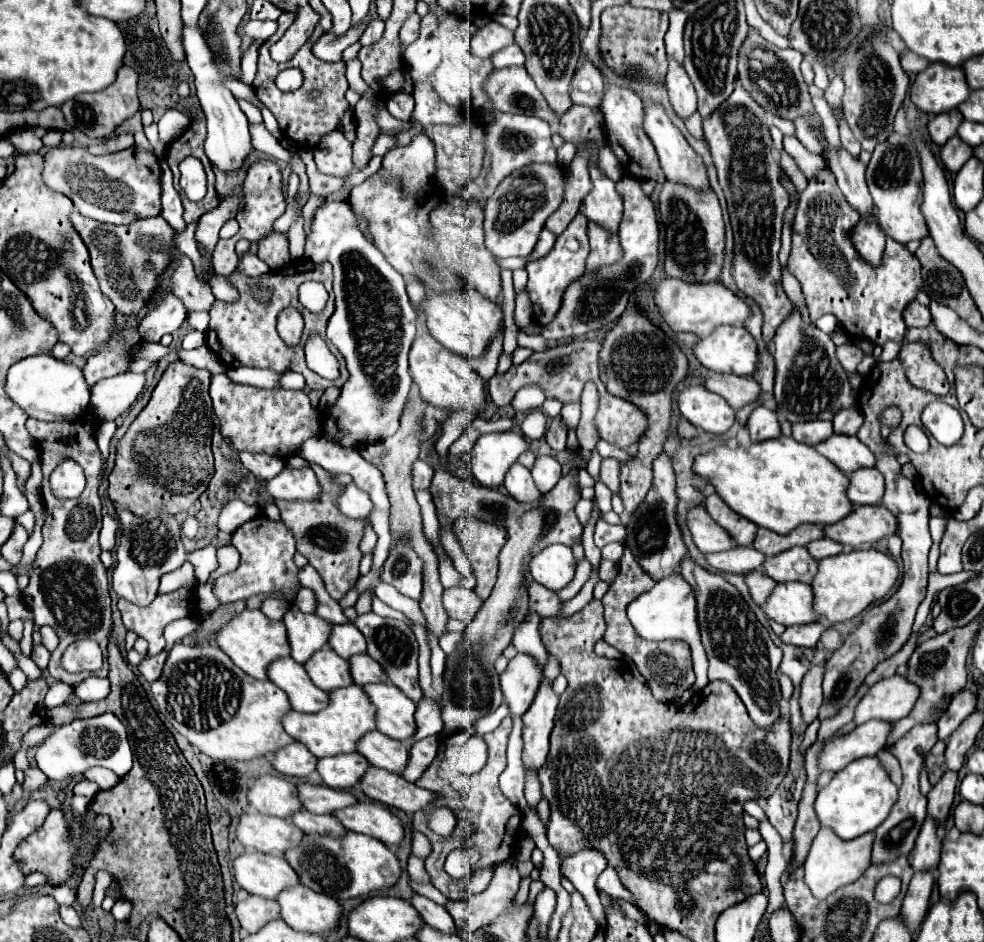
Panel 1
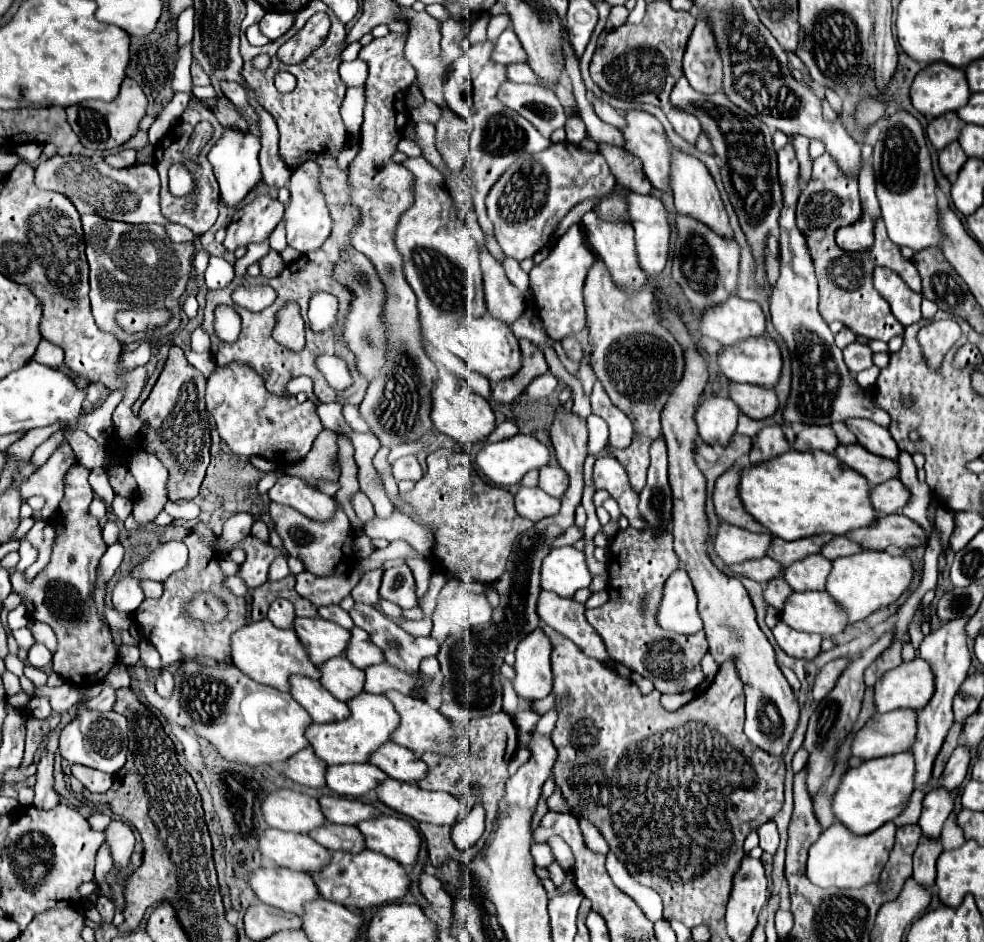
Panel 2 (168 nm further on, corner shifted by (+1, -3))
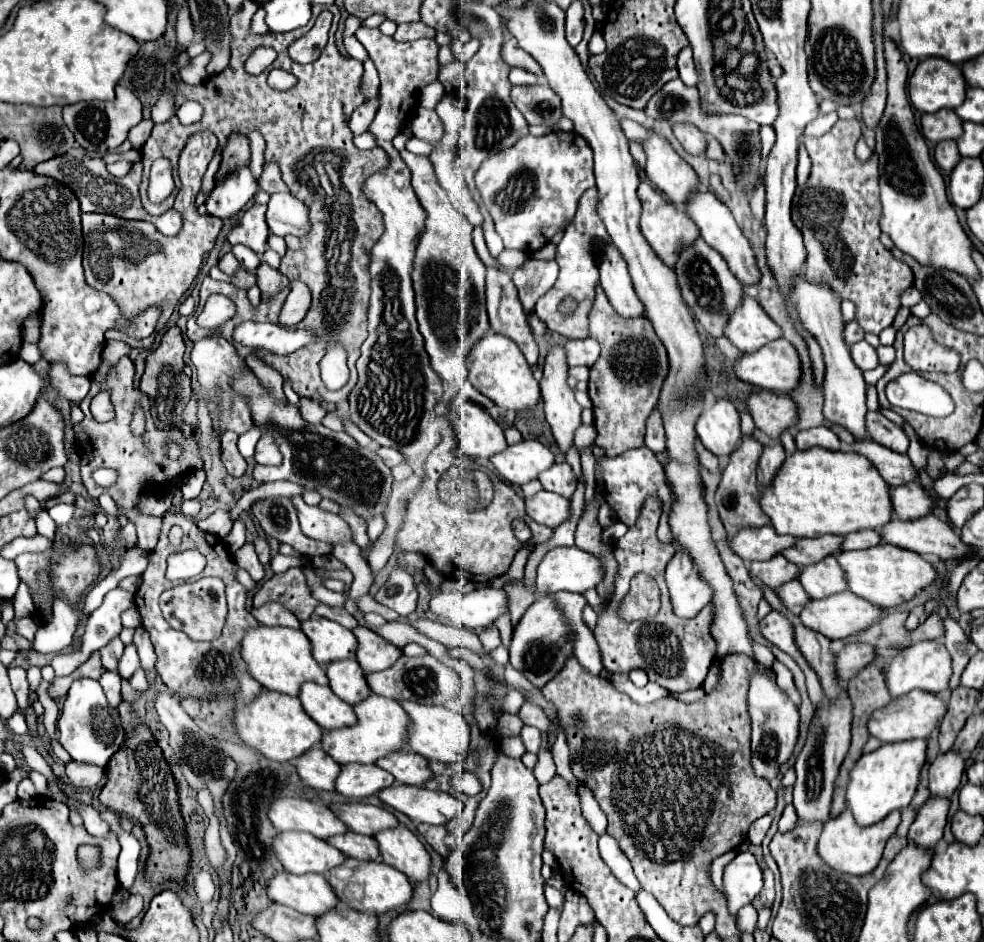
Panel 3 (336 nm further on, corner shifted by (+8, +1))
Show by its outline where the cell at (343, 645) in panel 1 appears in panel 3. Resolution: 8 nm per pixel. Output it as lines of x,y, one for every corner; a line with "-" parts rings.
356,627
352,629
352,633
358,639
356,661
360,663
364,673
388,669
402,655
402,649
394,647
392,643
388,643
386,639
382,639
366,627

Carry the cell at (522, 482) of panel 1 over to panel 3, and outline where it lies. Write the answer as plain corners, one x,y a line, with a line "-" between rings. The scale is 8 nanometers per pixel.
540,491
532,497
524,497
526,505
526,515
532,517
534,521
548,525
548,527
558,527
564,519
570,515
570,503
568,499
550,493
550,491

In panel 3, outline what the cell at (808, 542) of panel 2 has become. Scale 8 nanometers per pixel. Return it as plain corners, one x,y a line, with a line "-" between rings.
822,535
814,539
796,539
796,543
782,551
782,555
798,567
812,565
822,561
828,555
836,555
840,551
840,535

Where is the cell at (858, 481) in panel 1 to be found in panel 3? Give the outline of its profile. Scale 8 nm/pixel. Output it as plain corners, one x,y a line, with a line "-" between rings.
916,483
890,487
890,499
894,515
900,519
916,519
932,513
934,497

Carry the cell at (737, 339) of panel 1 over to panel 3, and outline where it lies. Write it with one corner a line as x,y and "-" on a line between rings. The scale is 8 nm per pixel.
776,339
754,353
744,353
734,361
738,379
778,393
788,393
798,385
800,359
792,345

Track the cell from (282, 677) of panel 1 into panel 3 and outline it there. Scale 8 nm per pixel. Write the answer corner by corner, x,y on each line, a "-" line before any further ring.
304,683
300,687
298,699
302,701
304,711
322,727
322,729
338,729
344,725
356,723
356,715
352,713
352,705
342,701
332,693
328,685

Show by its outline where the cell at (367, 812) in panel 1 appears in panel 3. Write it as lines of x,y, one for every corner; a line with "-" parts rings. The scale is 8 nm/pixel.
398,825
392,829
384,829
374,835
382,859
412,877
414,881
428,879
430,875
430,855
426,853
420,839
406,827

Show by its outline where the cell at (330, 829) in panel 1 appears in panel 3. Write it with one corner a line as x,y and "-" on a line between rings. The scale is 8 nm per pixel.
348,831
336,837
328,837
326,843
330,843
332,847
340,849
344,855
350,855
354,859
366,859
366,861
380,859
380,853
376,851
376,841
374,837
368,837
368,835

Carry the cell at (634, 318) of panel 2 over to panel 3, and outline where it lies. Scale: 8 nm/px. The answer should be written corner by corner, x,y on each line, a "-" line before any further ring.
600,285
588,315
590,337
602,347
598,361
590,367
588,395
594,403
594,425
598,437
594,445
606,455
616,457
628,449
644,445
646,419
658,403
662,383
668,375
668,353
646,317
624,319
608,303

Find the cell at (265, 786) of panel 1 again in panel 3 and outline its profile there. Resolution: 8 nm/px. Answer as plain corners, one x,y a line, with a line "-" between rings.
278,797
272,801
268,819
276,831
306,831
318,839
348,831
328,807
300,797

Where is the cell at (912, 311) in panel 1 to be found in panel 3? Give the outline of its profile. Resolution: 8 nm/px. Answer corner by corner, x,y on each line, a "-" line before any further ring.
910,287
910,289
906,289
906,291
902,291
900,293
900,307
914,307
918,301
922,299
922,295
920,295
920,291
916,289
916,287

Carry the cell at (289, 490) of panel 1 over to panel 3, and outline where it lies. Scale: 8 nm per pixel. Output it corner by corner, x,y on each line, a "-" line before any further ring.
300,495
290,497
290,501
296,507
302,531
308,537
328,541
332,545
342,543
342,541
350,541
350,527
340,515
324,511
318,505
310,507
310,505
304,503
304,499

